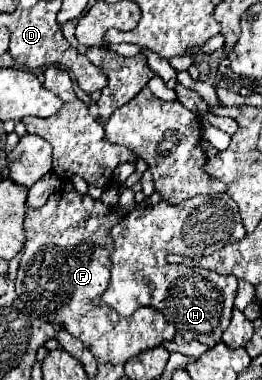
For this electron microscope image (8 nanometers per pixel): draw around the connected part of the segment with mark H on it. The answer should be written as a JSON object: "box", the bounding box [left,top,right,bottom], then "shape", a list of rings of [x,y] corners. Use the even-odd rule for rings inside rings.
{"box":[101,194,245,346],"shape":[[[227,194],[195,196],[181,204],[159,202],[145,210],[137,208],[111,228],[115,242],[111,254],[113,268],[101,300],[121,316],[131,316],[139,306],[153,306],[165,314],[167,322],[173,324],[187,342],[199,340],[215,346],[221,342],[221,334],[231,320],[237,278],[205,268],[169,264],[167,254],[211,254],[225,244],[241,240],[245,234],[239,208]]]}

